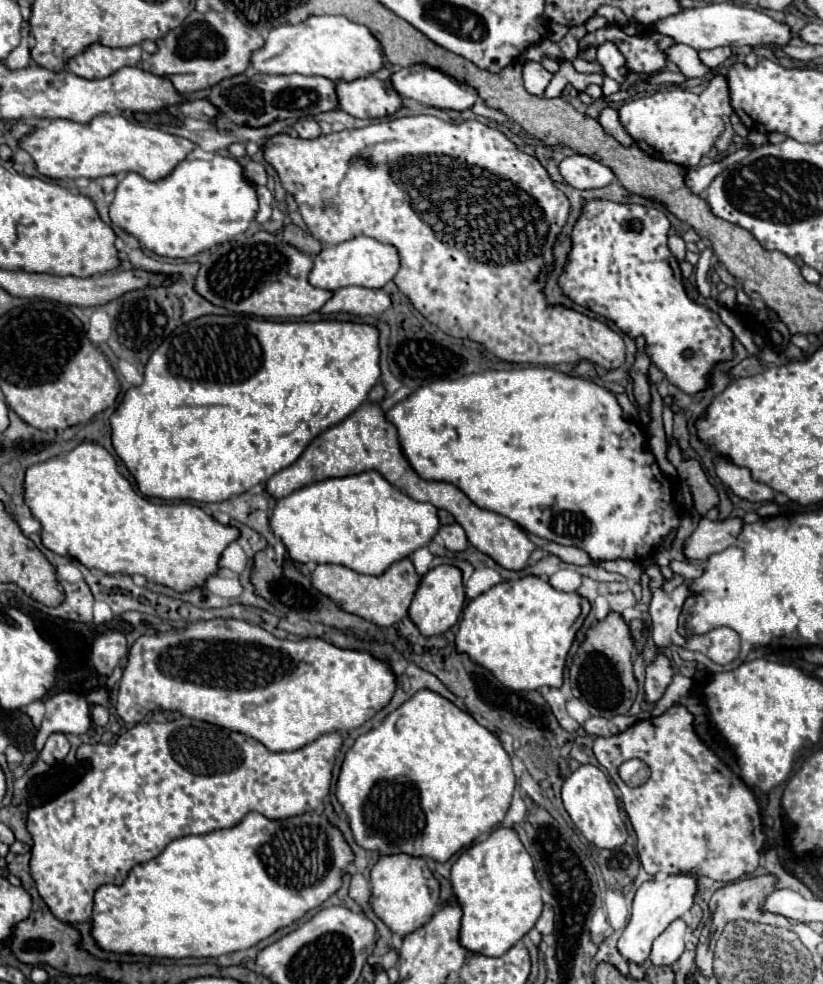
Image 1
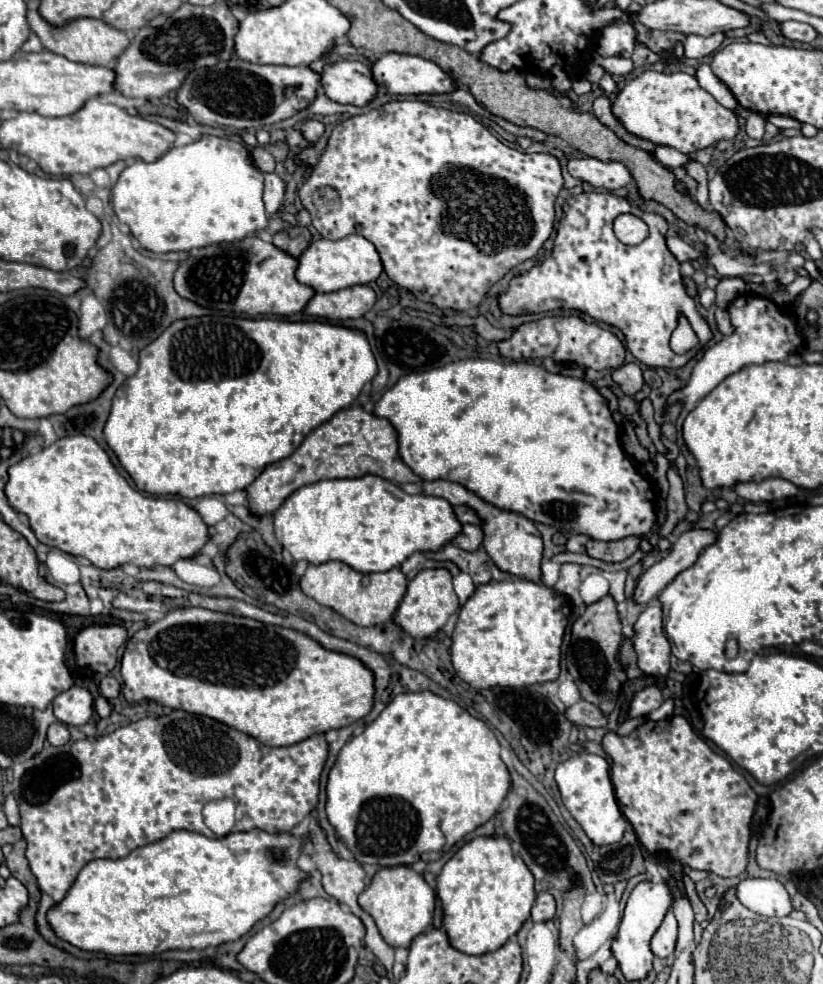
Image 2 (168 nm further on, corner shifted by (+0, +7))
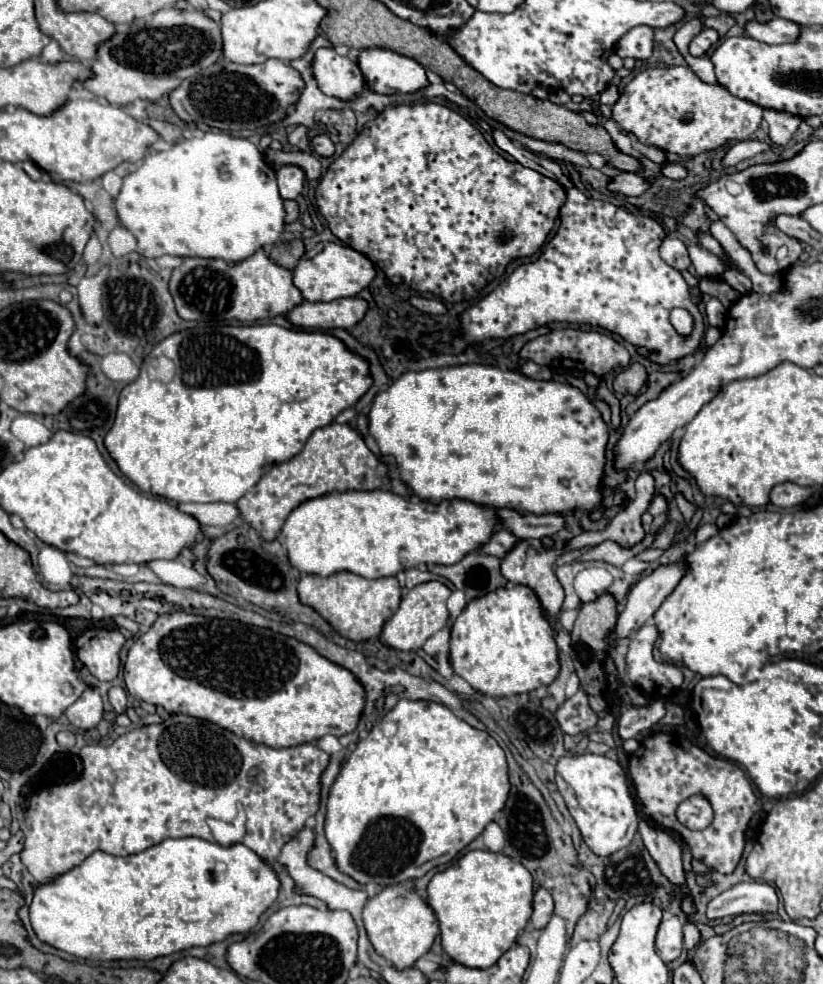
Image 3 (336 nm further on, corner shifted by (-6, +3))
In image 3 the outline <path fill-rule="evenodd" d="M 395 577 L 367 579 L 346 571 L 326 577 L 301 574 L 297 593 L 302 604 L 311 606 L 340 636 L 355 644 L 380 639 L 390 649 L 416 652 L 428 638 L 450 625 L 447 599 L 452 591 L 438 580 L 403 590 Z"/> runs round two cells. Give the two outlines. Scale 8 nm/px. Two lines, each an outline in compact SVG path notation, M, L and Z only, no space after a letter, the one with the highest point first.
M346 571L326 577L301 574L297 593L302 604L311 606L340 636L356 644L378 639L385 622L399 609L404 590L395 577L367 579Z
M431 580L414 588L405 589L399 609L385 622L378 639L384 646L396 651L418 651L428 638L432 638L434 634L450 625L447 599L451 593L451 589L438 580Z

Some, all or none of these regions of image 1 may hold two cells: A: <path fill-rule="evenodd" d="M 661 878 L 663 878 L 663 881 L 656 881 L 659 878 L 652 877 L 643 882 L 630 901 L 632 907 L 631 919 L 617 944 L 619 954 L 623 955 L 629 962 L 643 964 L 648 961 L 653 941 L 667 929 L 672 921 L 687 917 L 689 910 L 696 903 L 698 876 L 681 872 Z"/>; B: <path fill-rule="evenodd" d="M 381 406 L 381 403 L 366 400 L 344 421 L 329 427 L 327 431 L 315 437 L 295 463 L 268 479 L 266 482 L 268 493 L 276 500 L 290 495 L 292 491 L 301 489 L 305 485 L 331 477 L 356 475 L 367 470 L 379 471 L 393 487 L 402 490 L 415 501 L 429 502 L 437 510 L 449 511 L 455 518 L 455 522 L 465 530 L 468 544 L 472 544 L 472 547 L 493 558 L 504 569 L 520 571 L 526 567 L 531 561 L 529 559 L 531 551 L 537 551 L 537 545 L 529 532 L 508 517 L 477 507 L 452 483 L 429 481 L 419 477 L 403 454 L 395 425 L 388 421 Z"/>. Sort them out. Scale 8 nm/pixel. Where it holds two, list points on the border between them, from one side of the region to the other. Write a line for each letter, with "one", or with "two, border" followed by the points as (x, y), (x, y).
A: one
B: one

